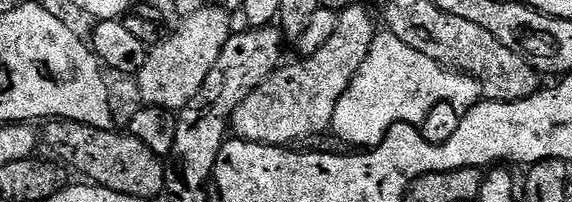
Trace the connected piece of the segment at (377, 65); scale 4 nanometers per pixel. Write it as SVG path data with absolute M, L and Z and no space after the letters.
M391 34L377 35L372 43L372 55L362 62L360 72L352 80L344 98L338 102L332 119L331 131L336 132L340 140L353 144L356 150L371 150L383 142L384 137L395 124L423 124L424 119L436 104L453 104L459 112L466 113L481 99L480 83L472 76L465 76L455 70L449 70L436 60L426 58L418 50L406 46L397 36Z

